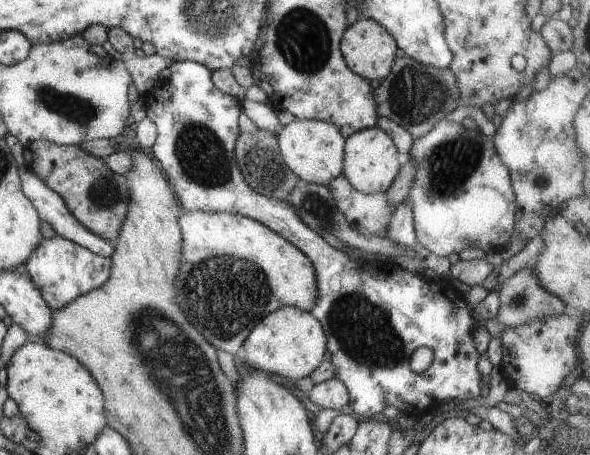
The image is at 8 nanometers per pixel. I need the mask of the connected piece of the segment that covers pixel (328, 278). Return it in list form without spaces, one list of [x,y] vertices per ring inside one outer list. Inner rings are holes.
[[[185,60],[182,62],[173,62],[168,65],[168,68],[170,69],[170,74],[167,82],[161,86],[155,85],[142,96],[144,106],[146,107],[146,116],[155,124],[156,127],[156,138],[154,139],[153,145],[147,150],[148,153],[164,172],[164,176],[173,190],[174,196],[178,198],[179,206],[183,211],[190,212],[191,210],[199,210],[202,212],[227,212],[251,218],[252,220],[262,223],[265,227],[271,229],[271,231],[278,233],[284,240],[287,240],[291,245],[294,245],[299,251],[301,251],[301,253],[304,253],[309,258],[309,261],[314,267],[317,295],[316,300],[314,301],[314,306],[308,312],[321,324],[326,339],[326,349],[329,350],[332,355],[331,362],[336,371],[334,377],[341,381],[341,383],[347,388],[349,399],[348,405],[351,407],[353,413],[359,414],[360,421],[371,419],[375,413],[380,413],[382,409],[385,409],[388,405],[391,405],[391,407],[397,407],[397,409],[402,411],[404,414],[418,416],[425,413],[425,411],[444,403],[446,400],[470,400],[471,398],[477,398],[479,395],[478,385],[481,385],[479,382],[481,375],[476,366],[479,355],[473,346],[472,333],[477,328],[478,324],[485,325],[489,318],[496,317],[496,313],[498,312],[498,292],[488,291],[485,298],[477,303],[477,307],[475,307],[475,309],[471,309],[471,307],[468,306],[469,303],[467,303],[467,299],[465,299],[465,297],[461,297],[457,291],[445,289],[444,286],[437,285],[437,281],[425,280],[421,278],[419,274],[404,270],[399,265],[395,269],[393,269],[393,267],[387,267],[389,271],[385,271],[385,269],[380,269],[380,267],[375,264],[359,263],[350,259],[345,252],[331,247],[316,231],[313,231],[308,225],[305,225],[305,223],[299,219],[297,212],[293,209],[292,205],[289,205],[289,202],[270,198],[266,195],[254,192],[243,179],[234,158],[234,143],[241,132],[238,128],[238,117],[241,112],[239,99],[231,97],[226,93],[221,93],[221,91],[213,85],[212,79],[210,78],[211,70],[199,65],[198,63]],[[421,346],[429,347],[429,349],[433,351],[434,358],[427,369],[424,369],[421,373],[413,373],[408,366],[409,356],[413,353],[414,349]]]

